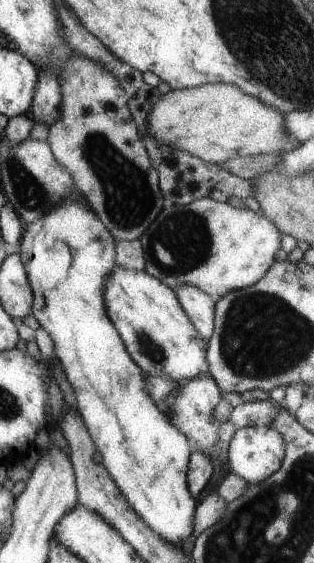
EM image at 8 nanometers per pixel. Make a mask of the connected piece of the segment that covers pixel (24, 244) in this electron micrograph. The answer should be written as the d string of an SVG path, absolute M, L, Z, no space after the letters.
M67 198L24 226L19 257L23 262L33 295L32 315L51 337L54 355L74 387L78 413L101 452L102 464L127 498L132 510L160 535L176 546L190 539L197 503L187 487L186 473L191 452L188 437L181 433L149 395L144 371L127 353L119 332L109 319L104 300L105 284L116 266L116 239L85 200Z

